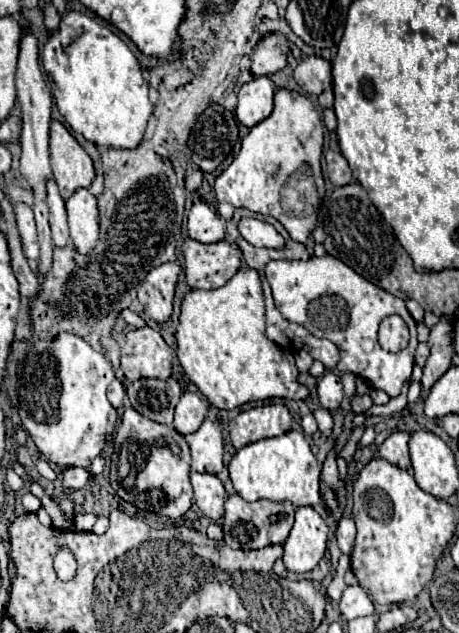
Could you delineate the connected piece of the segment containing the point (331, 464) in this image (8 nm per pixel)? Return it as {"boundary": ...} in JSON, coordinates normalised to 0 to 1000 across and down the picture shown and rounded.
{"boundary":[[[725,706],[717,712],[708,731],[704,731],[704,760],[730,773],[730,779],[739,785],[739,798],[743,798],[739,804],[747,804],[747,795],[752,795],[752,769],[743,766],[743,760],[734,757],[734,750],[739,750],[739,744],[734,744],[734,709]]]}

